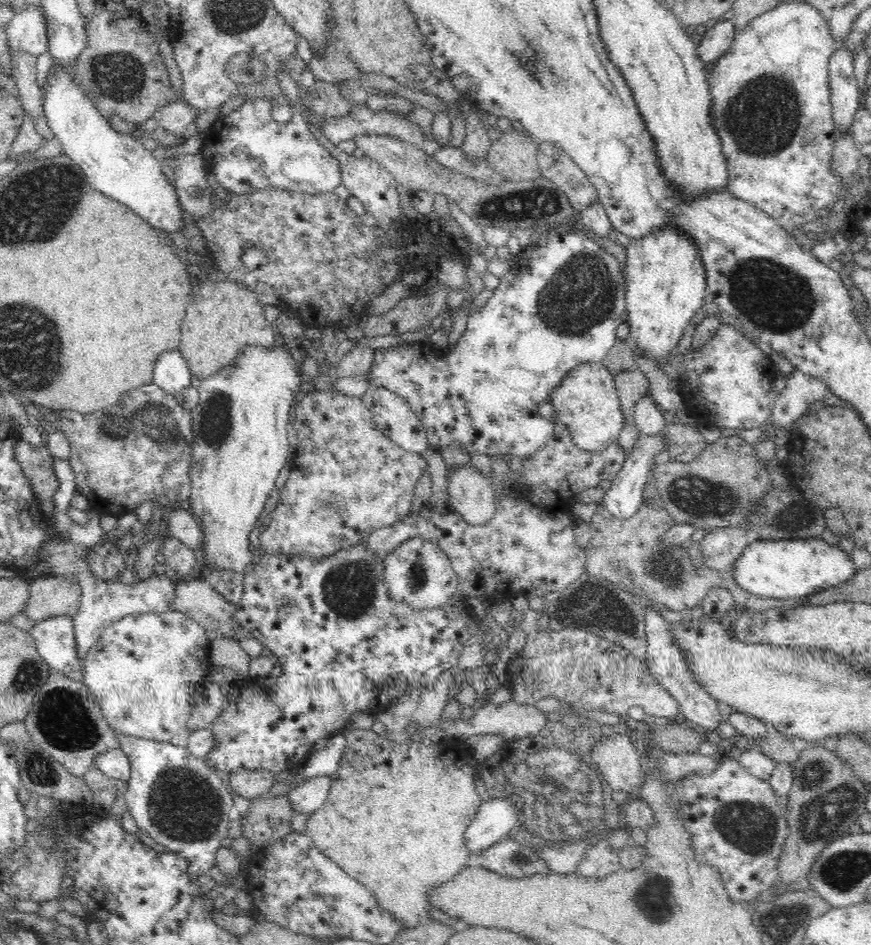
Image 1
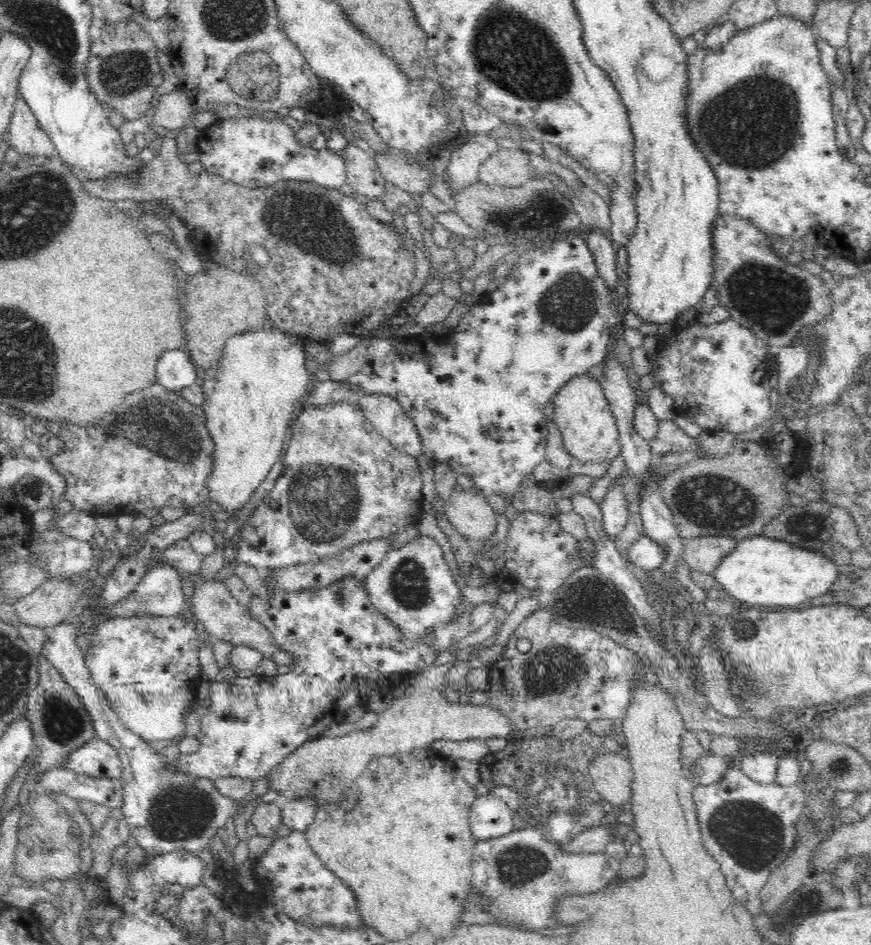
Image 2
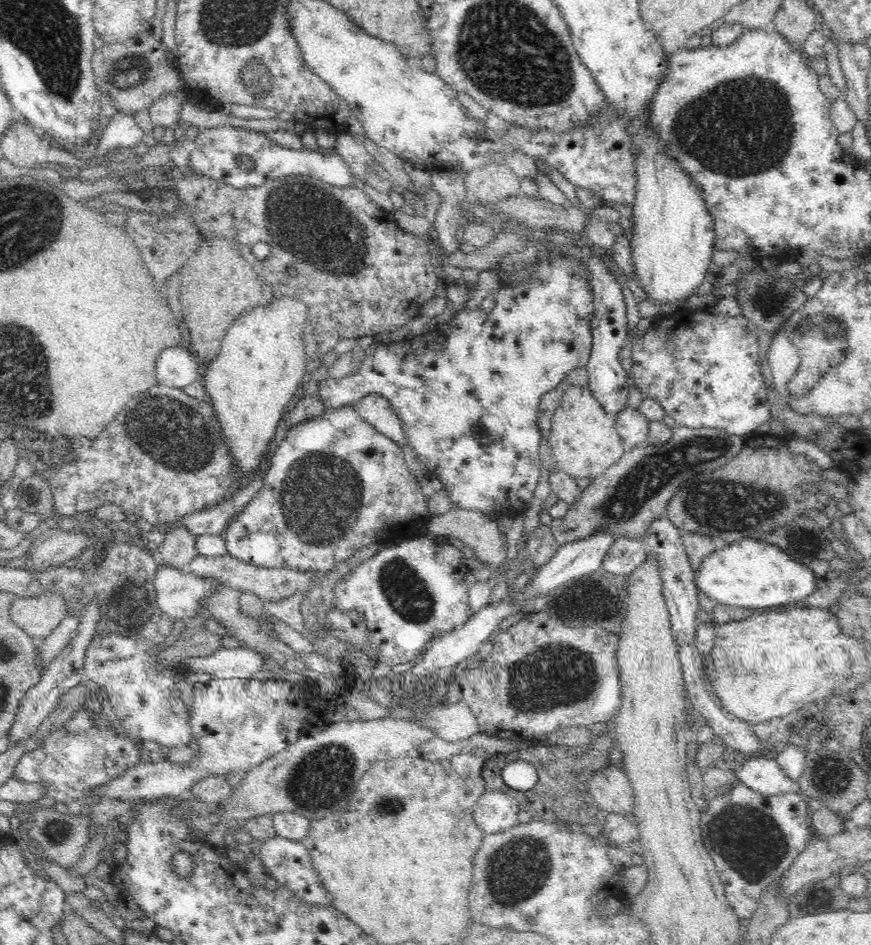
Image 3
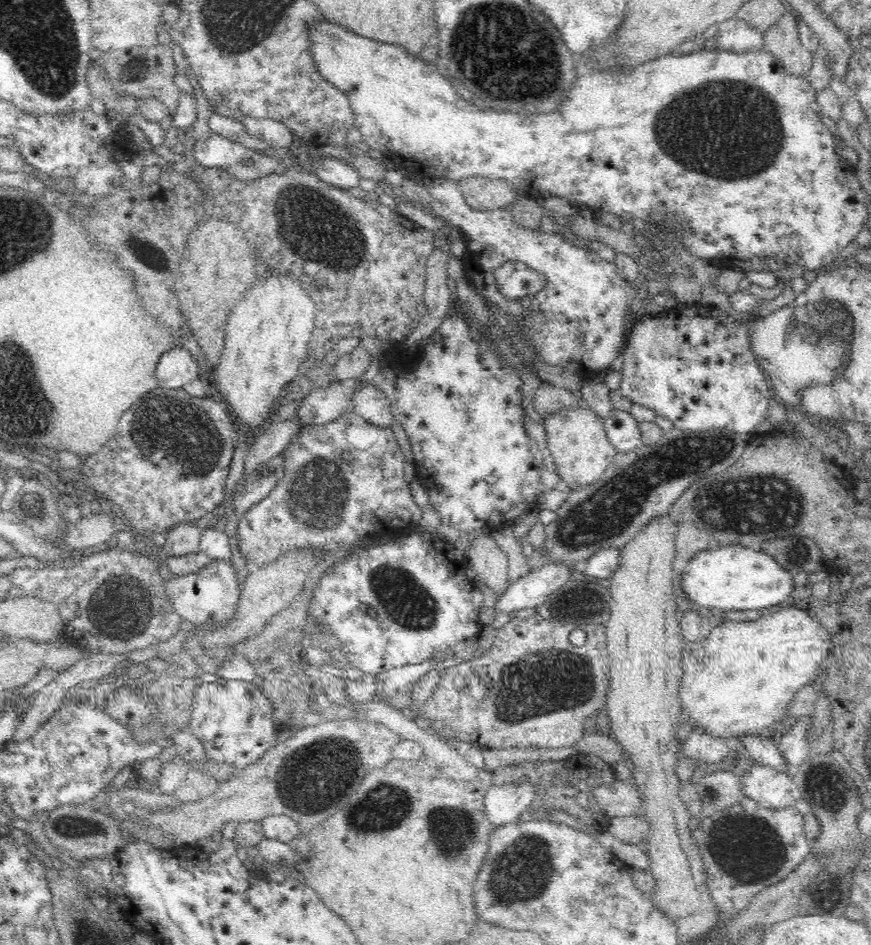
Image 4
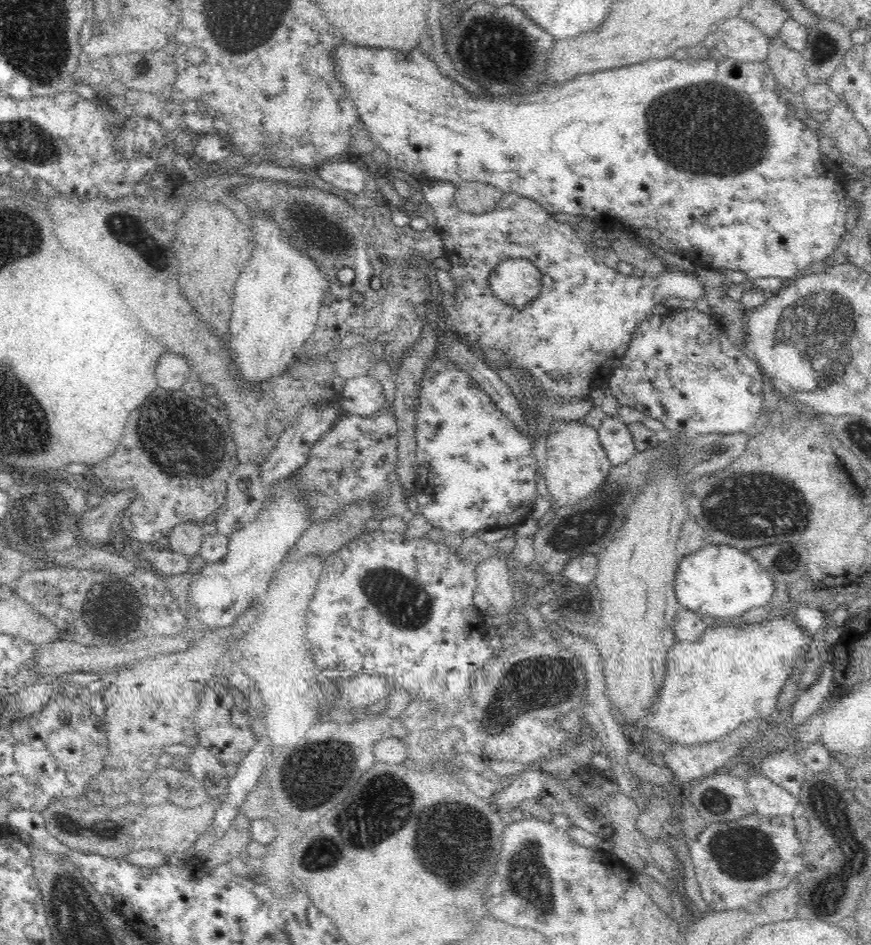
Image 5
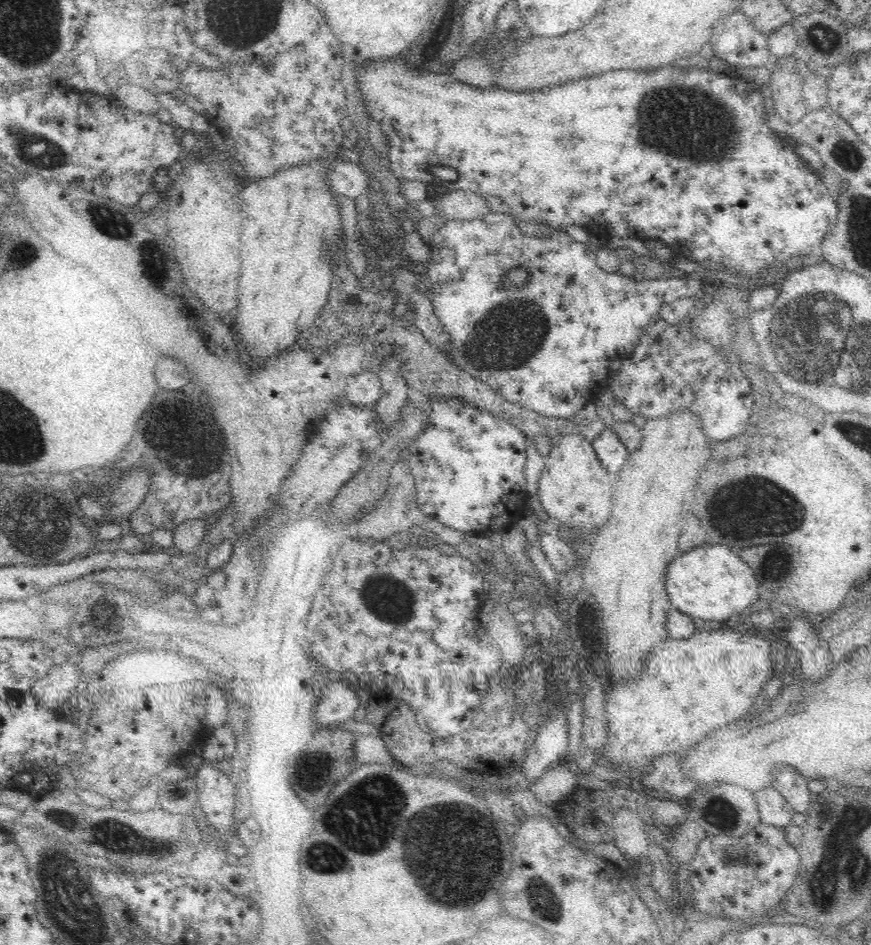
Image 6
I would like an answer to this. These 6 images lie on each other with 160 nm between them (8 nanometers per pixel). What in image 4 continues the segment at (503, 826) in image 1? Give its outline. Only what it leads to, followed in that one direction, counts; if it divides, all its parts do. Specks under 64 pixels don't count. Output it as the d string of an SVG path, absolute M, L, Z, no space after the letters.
M526 781L502 786L492 785L484 796L486 817L497 827L518 821L518 816L532 804L536 787Z

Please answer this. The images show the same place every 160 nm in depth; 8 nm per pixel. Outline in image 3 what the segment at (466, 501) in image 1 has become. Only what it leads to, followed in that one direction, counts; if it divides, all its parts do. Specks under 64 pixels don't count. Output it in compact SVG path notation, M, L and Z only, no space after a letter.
M454 507L446 512L446 514L432 515L426 526L428 534L437 539L458 538L465 546L470 547L474 551L473 561L483 562L491 570L498 568L507 558L507 544L505 544L504 538L500 536L499 522L494 519L488 519L480 511Z

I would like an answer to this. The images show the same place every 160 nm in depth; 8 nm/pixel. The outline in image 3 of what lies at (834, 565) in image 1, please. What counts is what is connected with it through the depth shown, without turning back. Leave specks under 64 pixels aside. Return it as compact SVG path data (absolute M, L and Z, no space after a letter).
M742 540L728 548L712 552L697 570L695 585L715 604L736 605L740 608L766 608L804 600L816 589L816 575L794 562L780 548L756 540Z

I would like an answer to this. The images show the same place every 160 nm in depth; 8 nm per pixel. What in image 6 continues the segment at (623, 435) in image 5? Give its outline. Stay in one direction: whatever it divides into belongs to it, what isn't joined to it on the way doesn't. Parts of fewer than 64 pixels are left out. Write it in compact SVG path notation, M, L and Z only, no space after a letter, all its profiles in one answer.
M606 426L604 432L591 443L601 465L613 475L622 468L630 454L625 444L615 435L610 426Z

